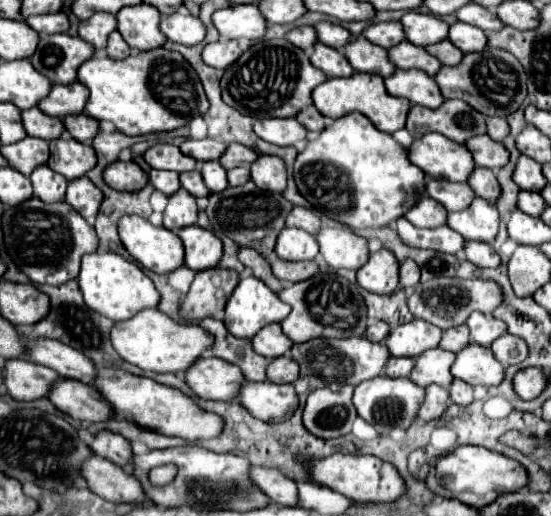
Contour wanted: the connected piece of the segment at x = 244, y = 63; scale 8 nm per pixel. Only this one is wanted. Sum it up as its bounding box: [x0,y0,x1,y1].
[221,40,327,118]

